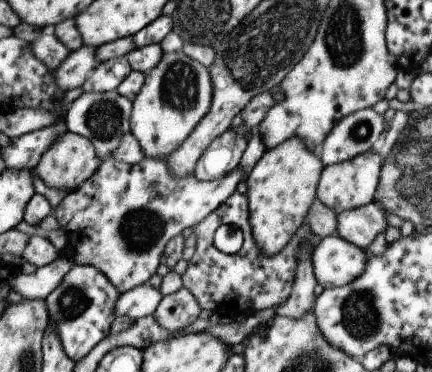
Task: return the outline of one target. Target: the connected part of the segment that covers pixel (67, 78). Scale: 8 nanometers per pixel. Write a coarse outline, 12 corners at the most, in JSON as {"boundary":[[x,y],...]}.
{"boundary":[[82,44],[52,71],[60,92],[81,86],[97,65]]}

